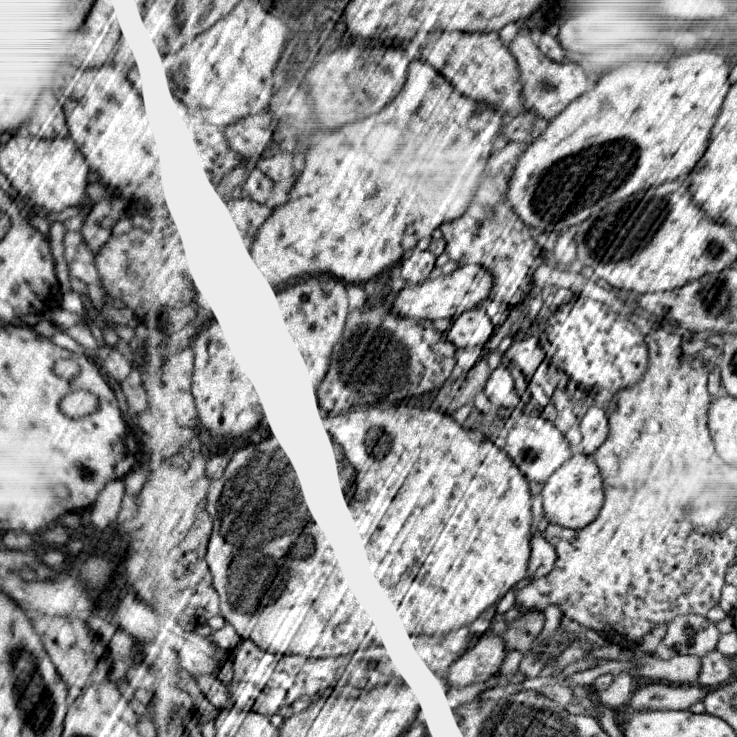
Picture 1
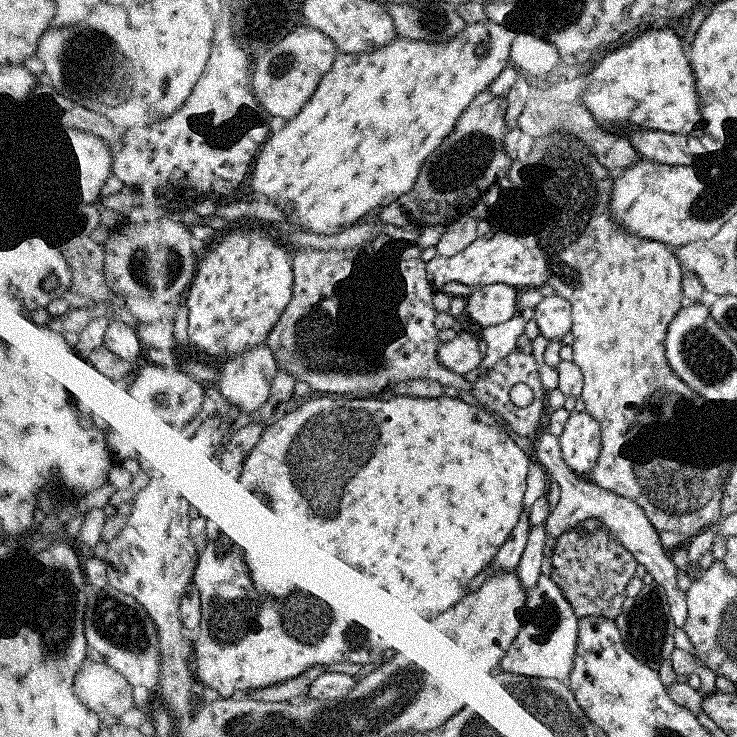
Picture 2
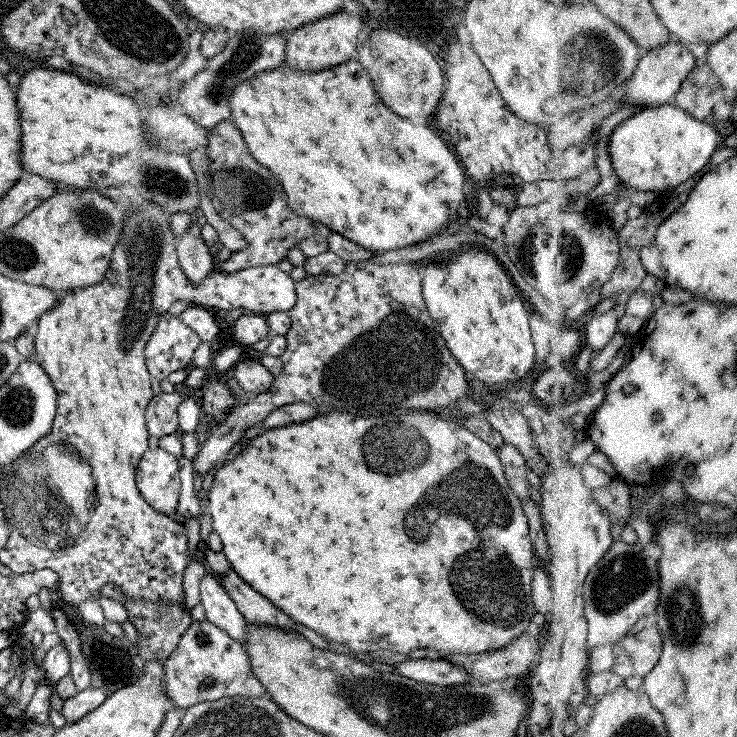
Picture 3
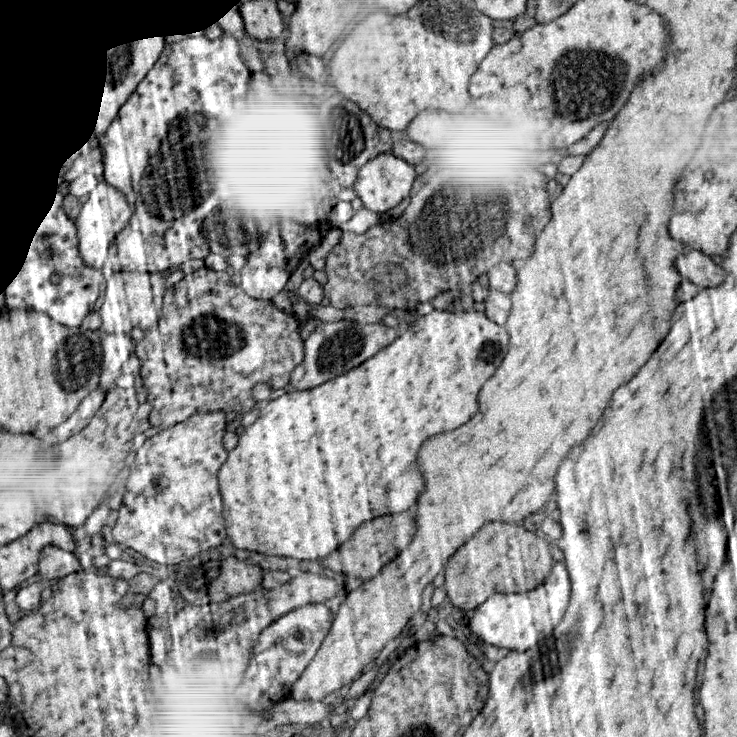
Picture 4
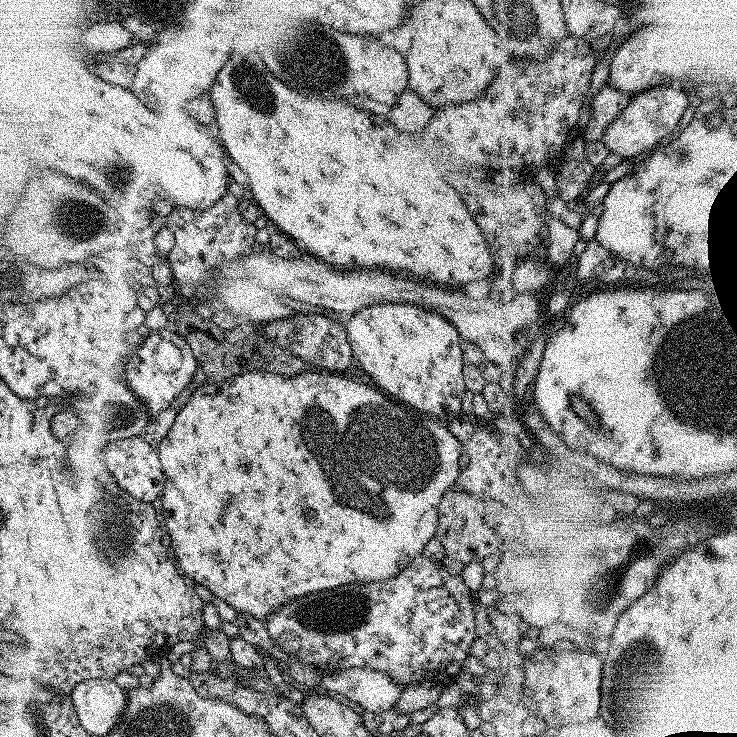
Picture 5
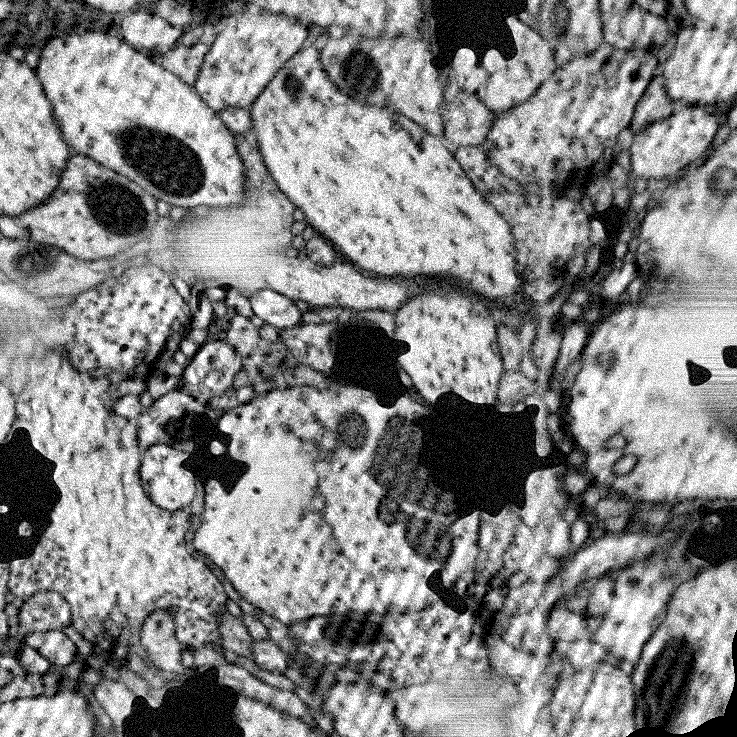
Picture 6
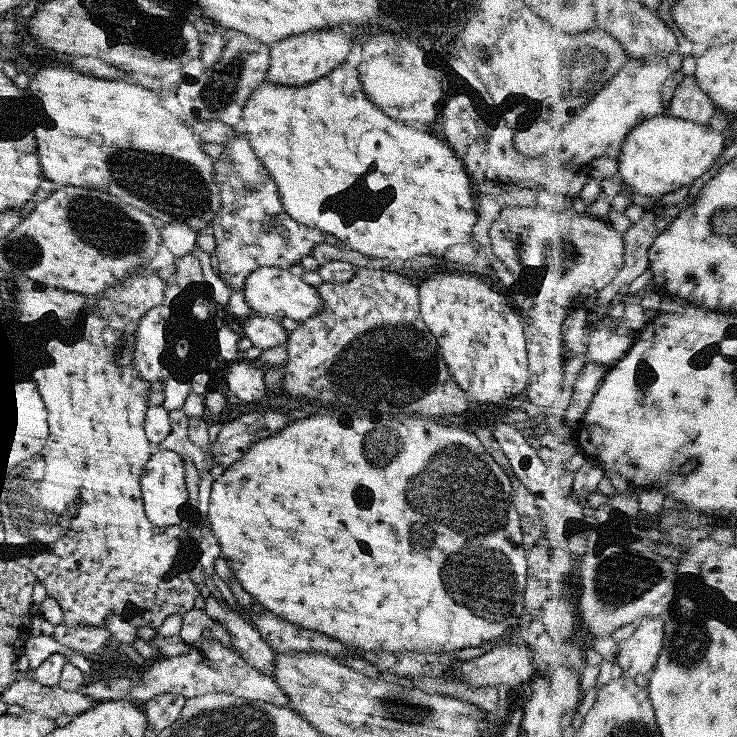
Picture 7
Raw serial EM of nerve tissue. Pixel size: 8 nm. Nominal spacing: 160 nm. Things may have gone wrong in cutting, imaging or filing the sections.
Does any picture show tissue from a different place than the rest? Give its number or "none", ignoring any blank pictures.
4

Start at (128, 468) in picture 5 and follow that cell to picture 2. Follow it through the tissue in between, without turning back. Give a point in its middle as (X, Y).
(581, 441)

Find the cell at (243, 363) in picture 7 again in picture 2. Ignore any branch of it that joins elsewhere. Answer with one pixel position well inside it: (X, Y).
(460, 356)

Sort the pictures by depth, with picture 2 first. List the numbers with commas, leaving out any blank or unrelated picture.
2, 3, 7, 1, 6, 5

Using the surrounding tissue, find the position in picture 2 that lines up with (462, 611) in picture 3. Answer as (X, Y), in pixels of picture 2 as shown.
(269, 631)

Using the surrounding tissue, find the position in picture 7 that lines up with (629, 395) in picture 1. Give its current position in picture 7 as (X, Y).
(116, 399)

